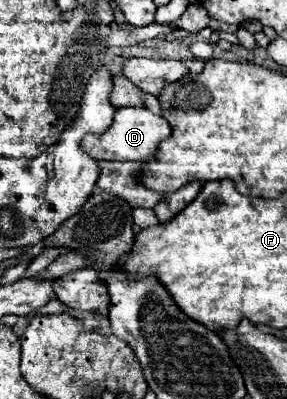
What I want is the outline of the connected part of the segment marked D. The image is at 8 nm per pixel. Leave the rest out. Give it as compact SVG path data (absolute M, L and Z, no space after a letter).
M124 106L114 112L112 124L104 134L88 134L80 142L80 146L92 156L94 160L138 160L144 162L148 158L154 158L158 142L170 136L170 124L162 116L152 114L146 108L134 108Z

